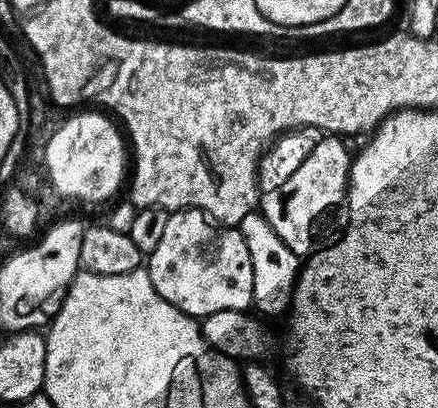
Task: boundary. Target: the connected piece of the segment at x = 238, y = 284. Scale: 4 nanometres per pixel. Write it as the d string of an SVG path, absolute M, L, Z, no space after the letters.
M204 210L171 213L160 245L148 255L148 273L152 288L191 318L201 320L225 310L251 309L252 256L248 256L248 244L244 244L244 236L237 228L211 220Z

